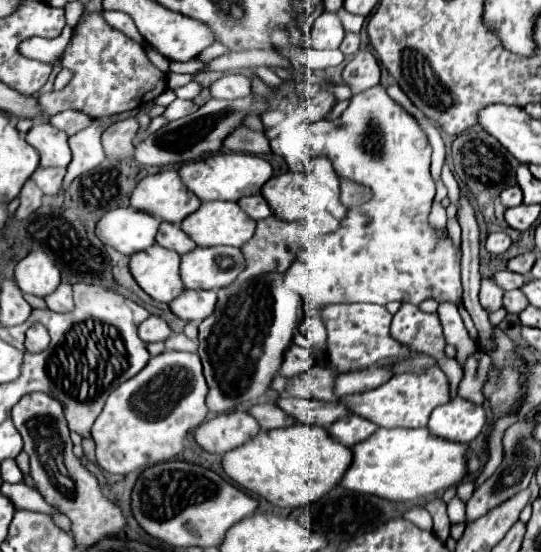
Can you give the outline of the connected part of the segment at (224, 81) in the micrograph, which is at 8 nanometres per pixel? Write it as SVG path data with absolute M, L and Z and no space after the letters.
M224 74L220 80L216 80L210 86L210 92L212 92L212 98L236 100L252 92L252 78L242 74Z

